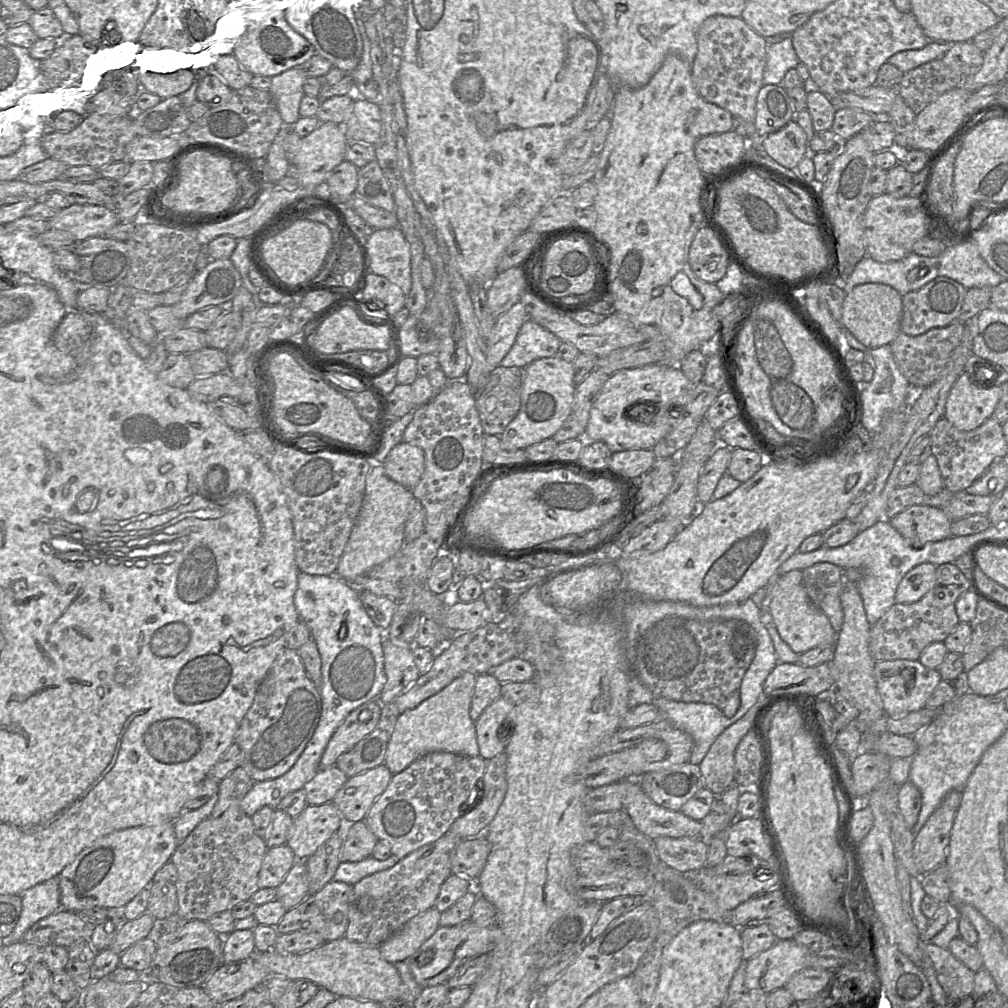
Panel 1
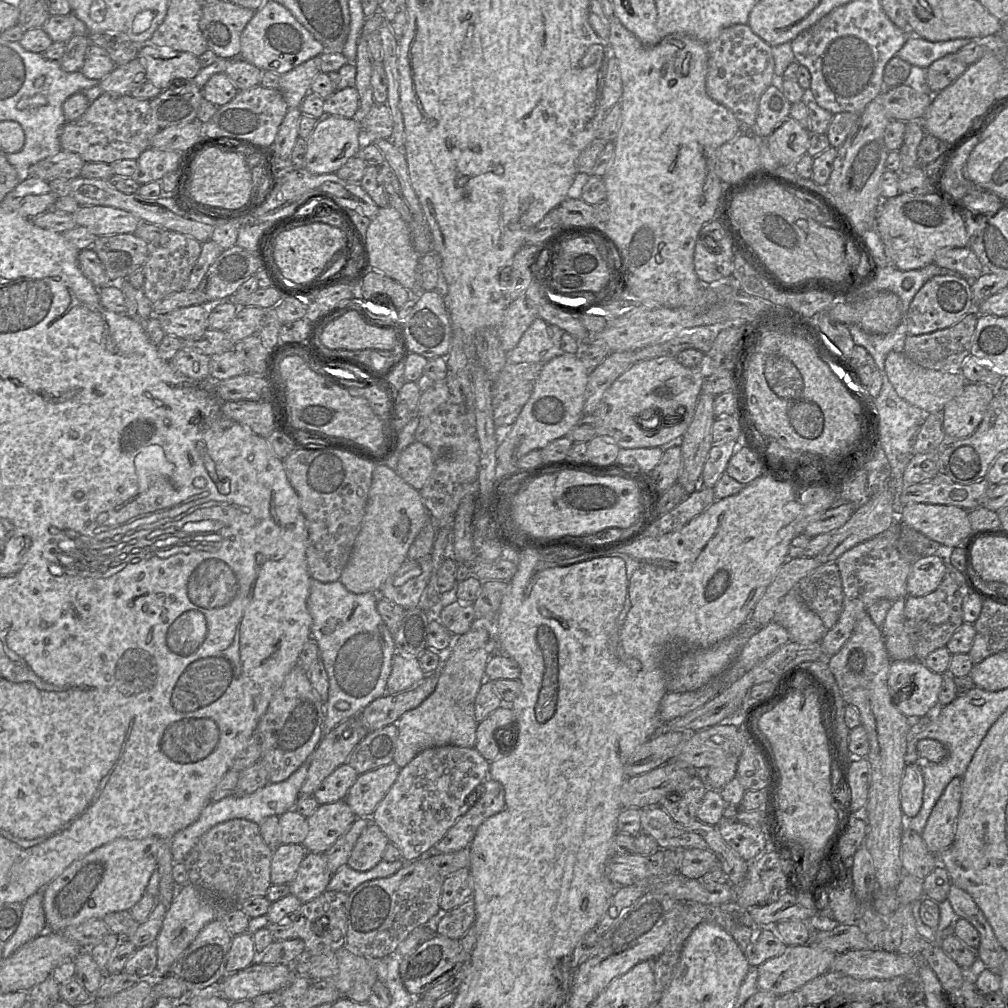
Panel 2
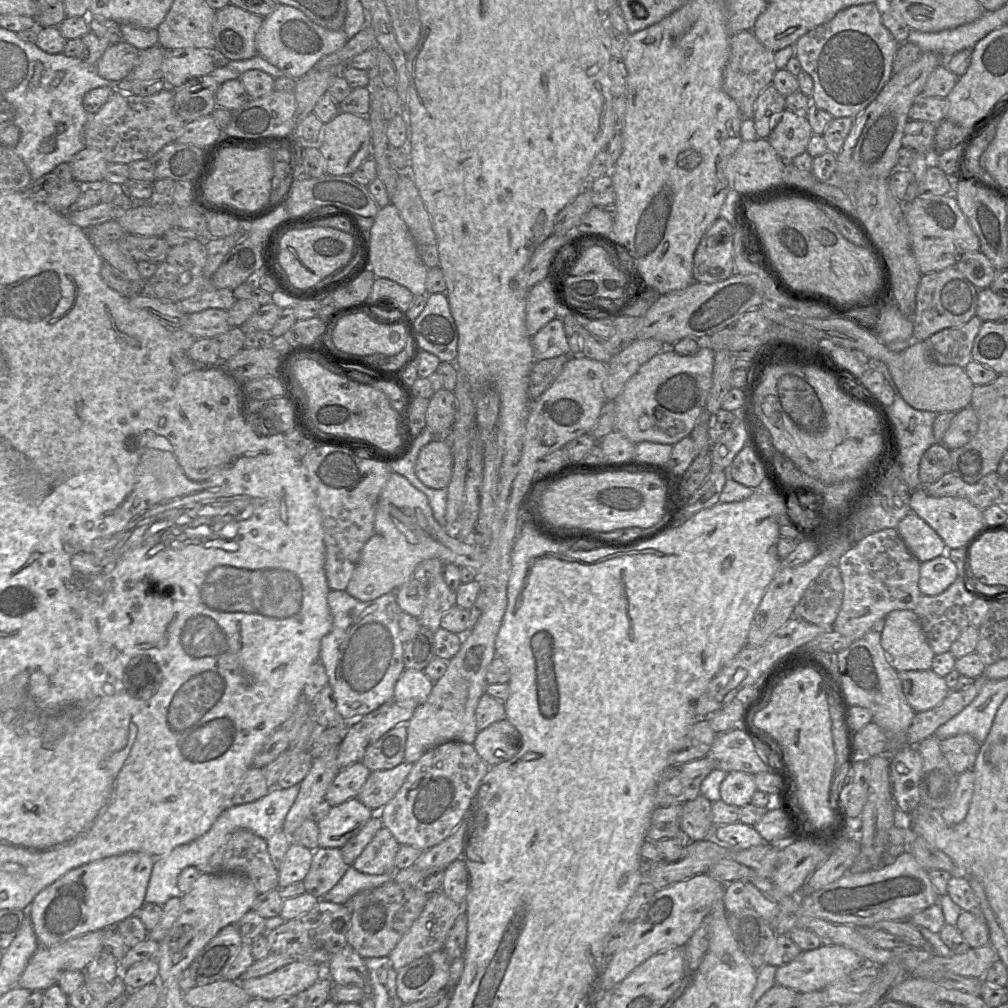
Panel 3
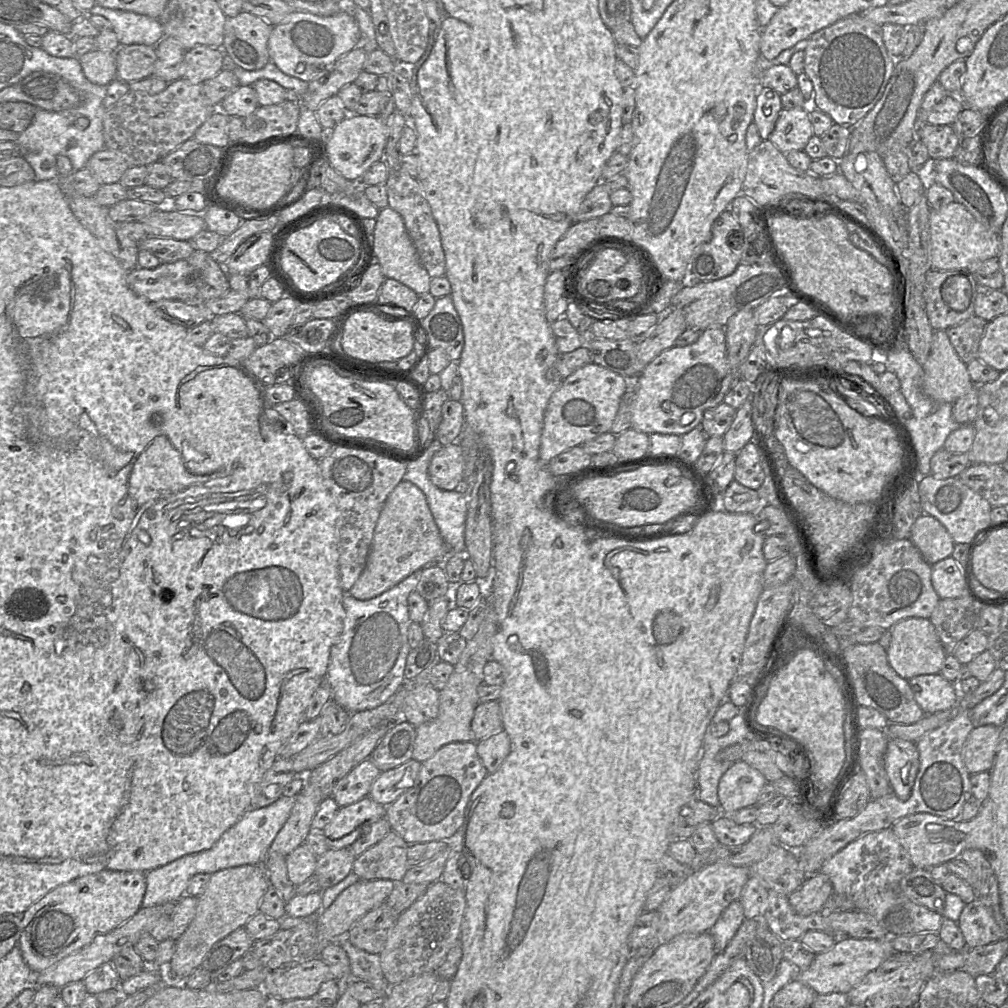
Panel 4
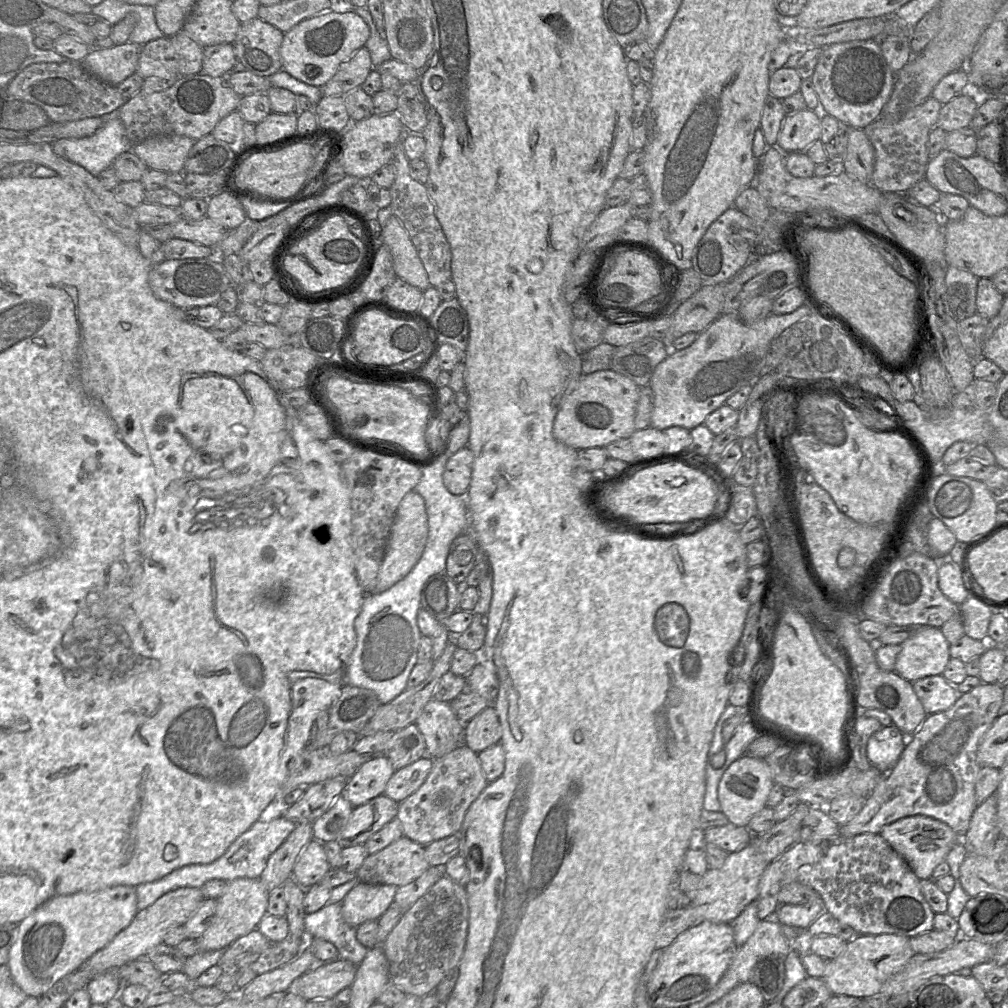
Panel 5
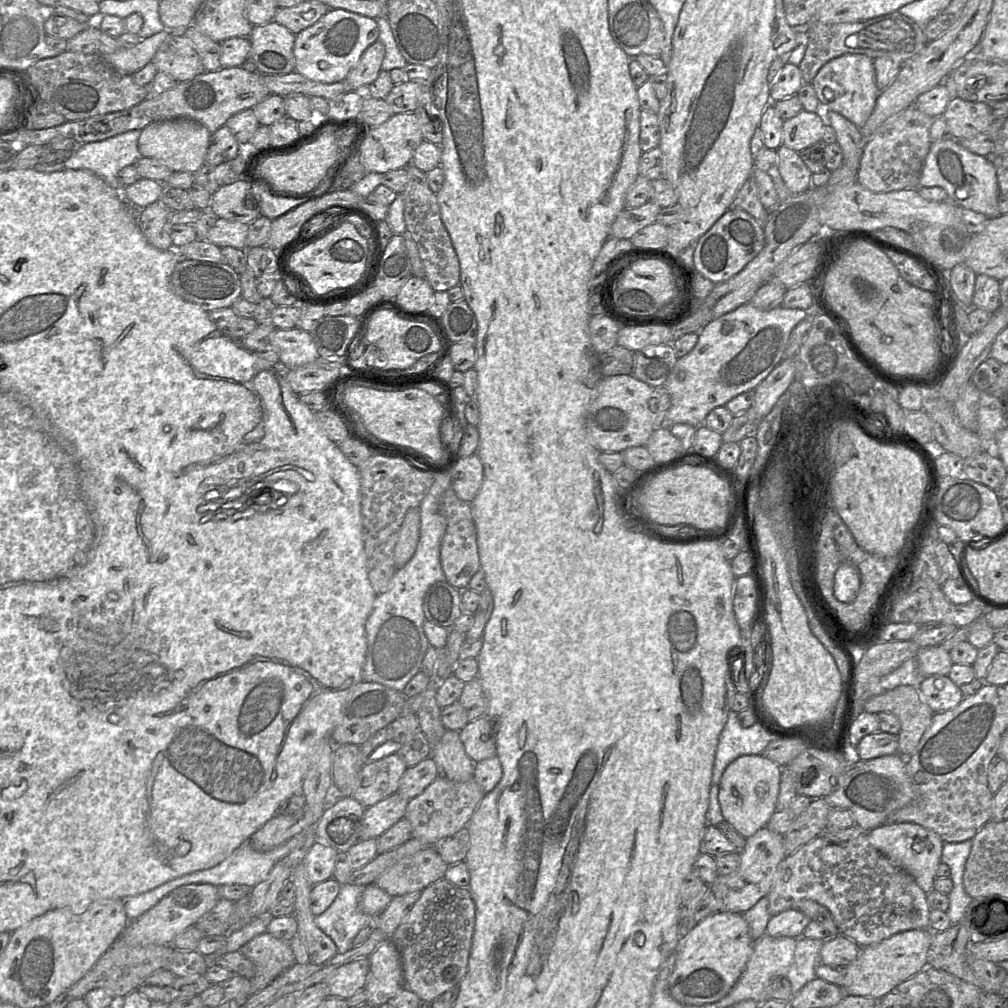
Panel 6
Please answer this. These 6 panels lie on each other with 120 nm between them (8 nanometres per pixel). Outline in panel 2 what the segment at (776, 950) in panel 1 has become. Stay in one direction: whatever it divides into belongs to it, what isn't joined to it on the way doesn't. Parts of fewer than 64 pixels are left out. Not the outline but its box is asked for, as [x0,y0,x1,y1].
[757,945,836,996]

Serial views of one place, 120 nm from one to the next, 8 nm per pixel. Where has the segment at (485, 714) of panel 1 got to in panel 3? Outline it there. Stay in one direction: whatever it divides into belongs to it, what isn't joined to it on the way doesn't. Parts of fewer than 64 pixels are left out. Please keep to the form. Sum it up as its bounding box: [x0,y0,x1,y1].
[473,718,521,766]

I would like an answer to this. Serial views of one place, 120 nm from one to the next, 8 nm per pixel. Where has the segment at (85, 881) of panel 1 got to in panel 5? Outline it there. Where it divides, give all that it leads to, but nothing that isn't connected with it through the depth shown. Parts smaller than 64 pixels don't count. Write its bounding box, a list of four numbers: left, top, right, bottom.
[7,885,137,997]

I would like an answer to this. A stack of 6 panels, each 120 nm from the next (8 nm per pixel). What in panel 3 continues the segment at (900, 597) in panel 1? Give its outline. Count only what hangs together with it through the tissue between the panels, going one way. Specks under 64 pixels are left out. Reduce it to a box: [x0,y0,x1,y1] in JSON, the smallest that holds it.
[919,556,958,596]

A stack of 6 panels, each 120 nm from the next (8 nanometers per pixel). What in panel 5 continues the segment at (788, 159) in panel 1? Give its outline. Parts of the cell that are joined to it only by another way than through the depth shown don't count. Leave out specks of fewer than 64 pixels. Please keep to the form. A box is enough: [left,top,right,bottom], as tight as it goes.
[776,108,821,153]

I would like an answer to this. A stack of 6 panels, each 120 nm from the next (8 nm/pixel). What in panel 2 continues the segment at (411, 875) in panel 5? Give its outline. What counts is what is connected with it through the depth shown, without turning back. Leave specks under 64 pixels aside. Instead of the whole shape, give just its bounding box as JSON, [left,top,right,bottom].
[347,823,389,871]

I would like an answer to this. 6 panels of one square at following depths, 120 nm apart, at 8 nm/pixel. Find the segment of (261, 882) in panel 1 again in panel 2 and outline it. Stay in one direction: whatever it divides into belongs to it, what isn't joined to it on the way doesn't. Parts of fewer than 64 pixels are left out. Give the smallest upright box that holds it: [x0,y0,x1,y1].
[270,844,307,885]

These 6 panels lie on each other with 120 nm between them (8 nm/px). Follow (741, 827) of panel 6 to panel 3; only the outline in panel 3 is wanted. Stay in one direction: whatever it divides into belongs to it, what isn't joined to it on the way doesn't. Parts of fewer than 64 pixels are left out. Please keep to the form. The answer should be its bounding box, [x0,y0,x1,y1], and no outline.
[720,771,756,806]

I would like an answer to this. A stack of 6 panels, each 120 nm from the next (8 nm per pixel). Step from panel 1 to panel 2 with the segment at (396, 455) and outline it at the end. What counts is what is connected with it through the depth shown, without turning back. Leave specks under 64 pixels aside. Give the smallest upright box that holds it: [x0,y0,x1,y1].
[396,441,434,490]

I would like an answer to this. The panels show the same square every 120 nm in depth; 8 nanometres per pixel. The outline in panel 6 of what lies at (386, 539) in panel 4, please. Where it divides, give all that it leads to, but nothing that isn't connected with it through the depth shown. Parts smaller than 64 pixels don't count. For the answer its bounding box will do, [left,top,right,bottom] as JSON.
[394,508,420,570]

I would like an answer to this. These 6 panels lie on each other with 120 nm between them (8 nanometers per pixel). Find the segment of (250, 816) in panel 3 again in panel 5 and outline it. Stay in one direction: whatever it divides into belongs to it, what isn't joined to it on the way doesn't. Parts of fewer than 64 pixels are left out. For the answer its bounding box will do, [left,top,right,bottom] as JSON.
[136,815,296,911]

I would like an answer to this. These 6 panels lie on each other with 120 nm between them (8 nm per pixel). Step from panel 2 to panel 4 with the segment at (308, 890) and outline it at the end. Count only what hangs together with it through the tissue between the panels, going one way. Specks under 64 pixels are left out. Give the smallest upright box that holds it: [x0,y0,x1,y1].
[314,847,356,889]

